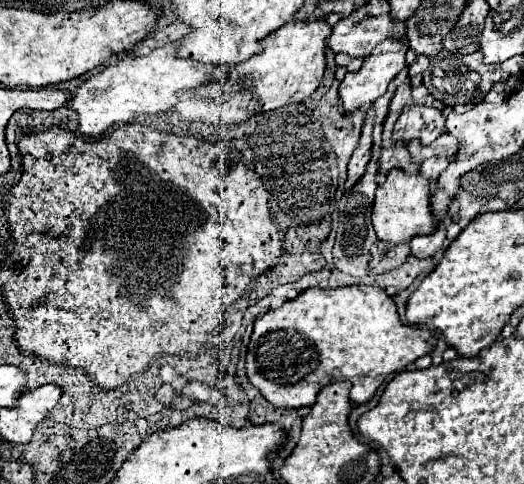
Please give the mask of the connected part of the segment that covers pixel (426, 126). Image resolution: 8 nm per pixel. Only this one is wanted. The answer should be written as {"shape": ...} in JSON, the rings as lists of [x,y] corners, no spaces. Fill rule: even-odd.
{"shape":[[[404,106],[400,118],[394,124],[394,132],[392,132],[392,140],[400,140],[404,144],[408,144],[410,140],[420,140],[422,146],[432,144],[442,128],[444,128],[444,116],[442,110],[438,108],[428,108],[428,106]]]}

